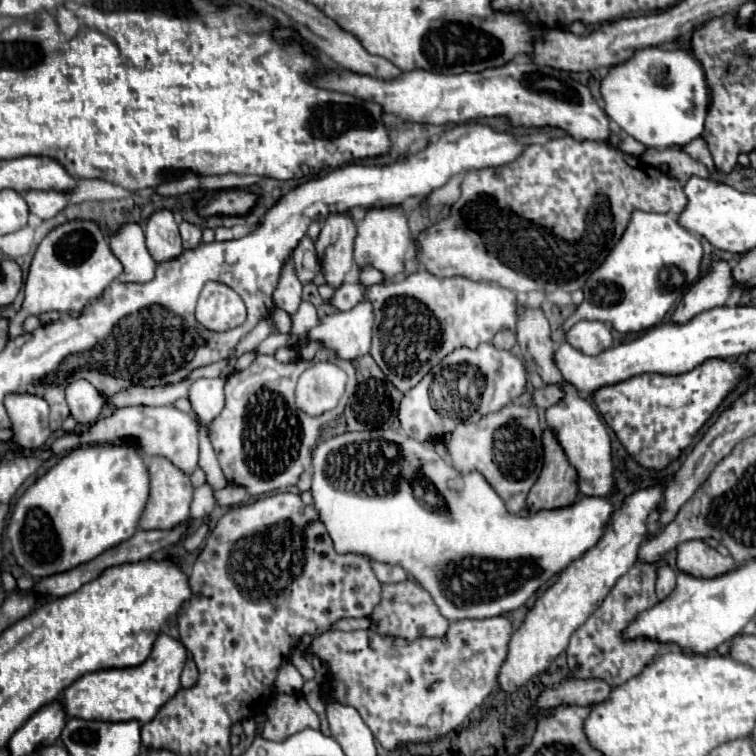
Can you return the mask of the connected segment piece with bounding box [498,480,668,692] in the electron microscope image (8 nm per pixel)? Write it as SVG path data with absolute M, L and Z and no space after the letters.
M668 480L652 484L648 488L640 488L626 496L622 504L616 508L616 514L612 514L612 522L604 526L604 536L600 538L600 542L596 542L592 550L586 550L580 558L576 558L576 562L570 562L568 568L560 572L558 582L552 584L536 600L534 608L526 614L524 624L510 638L508 658L498 674L498 682L502 684L504 692L514 692L516 688L524 686L530 678L544 672L550 666L550 662L568 648L572 632L578 626L582 626L586 618L602 604L604 596L610 592L616 580L632 568L638 556L638 548L648 532L646 520L650 512L662 506L666 484Z

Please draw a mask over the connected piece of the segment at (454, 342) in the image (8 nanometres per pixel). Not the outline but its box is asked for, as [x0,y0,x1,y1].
[326,270,520,392]

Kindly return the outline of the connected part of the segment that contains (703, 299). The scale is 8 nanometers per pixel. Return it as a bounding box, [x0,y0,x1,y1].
[672,260,746,324]

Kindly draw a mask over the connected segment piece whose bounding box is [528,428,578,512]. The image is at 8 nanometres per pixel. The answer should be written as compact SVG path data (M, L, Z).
M552 428L544 430L544 468L528 494L532 512L570 506L578 498L578 472L568 462Z

